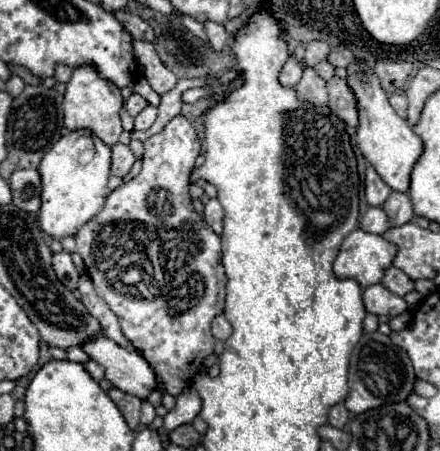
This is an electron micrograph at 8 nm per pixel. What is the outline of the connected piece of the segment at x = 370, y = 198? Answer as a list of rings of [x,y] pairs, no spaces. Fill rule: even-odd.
[[[367,166],[367,176],[365,176],[365,198],[369,202],[369,206],[381,206],[387,196],[391,194],[391,188],[379,178],[379,174]]]

